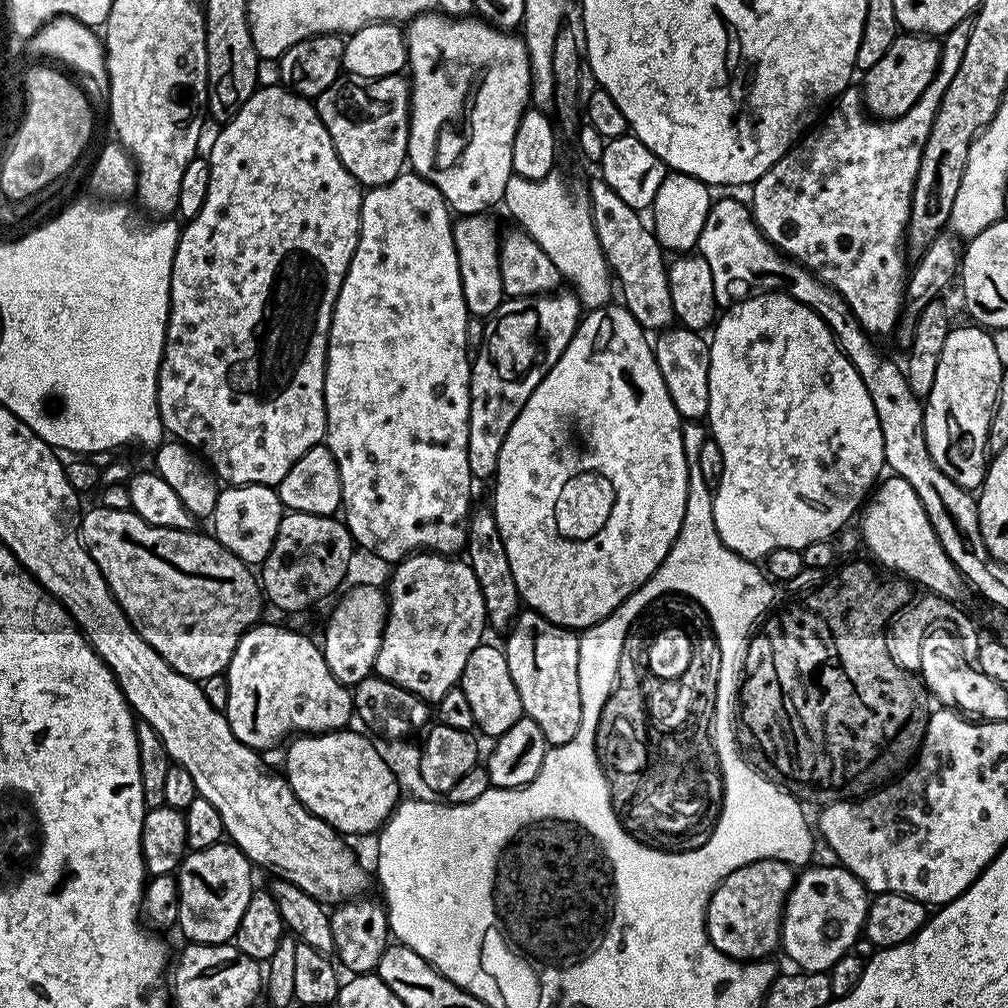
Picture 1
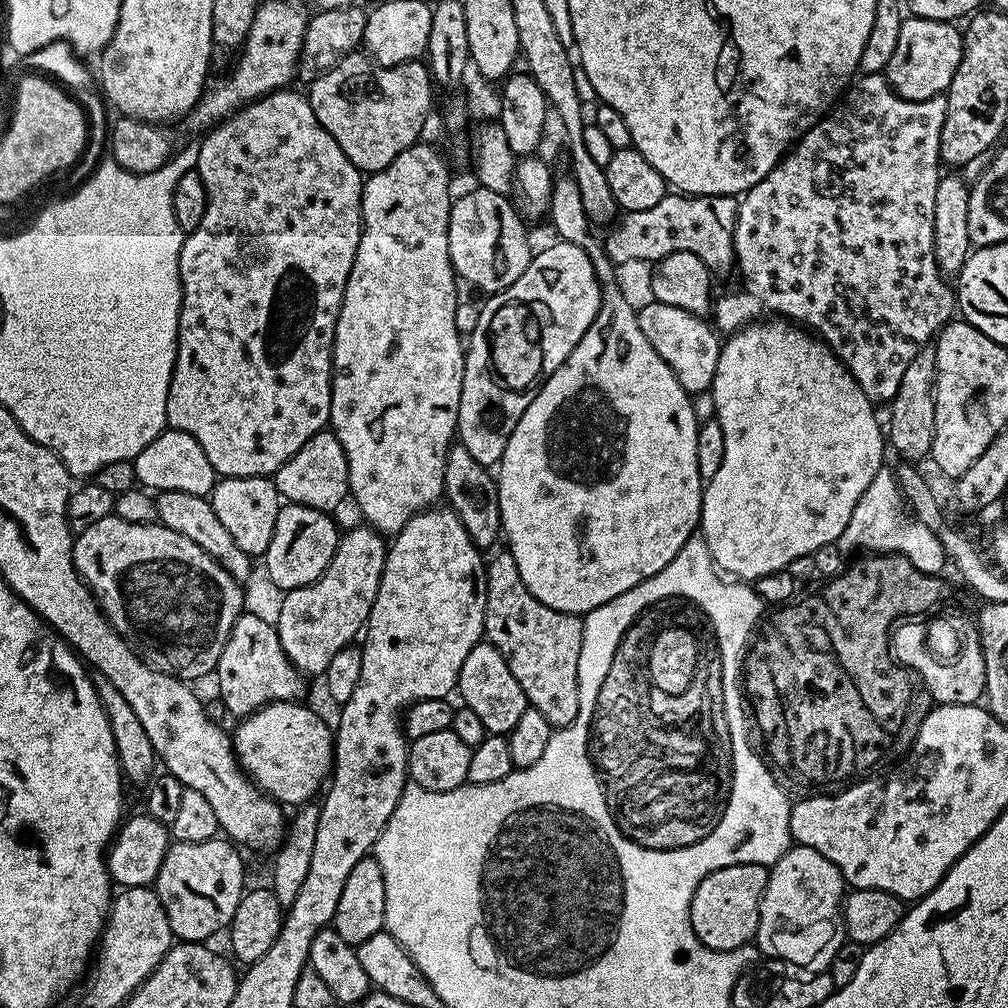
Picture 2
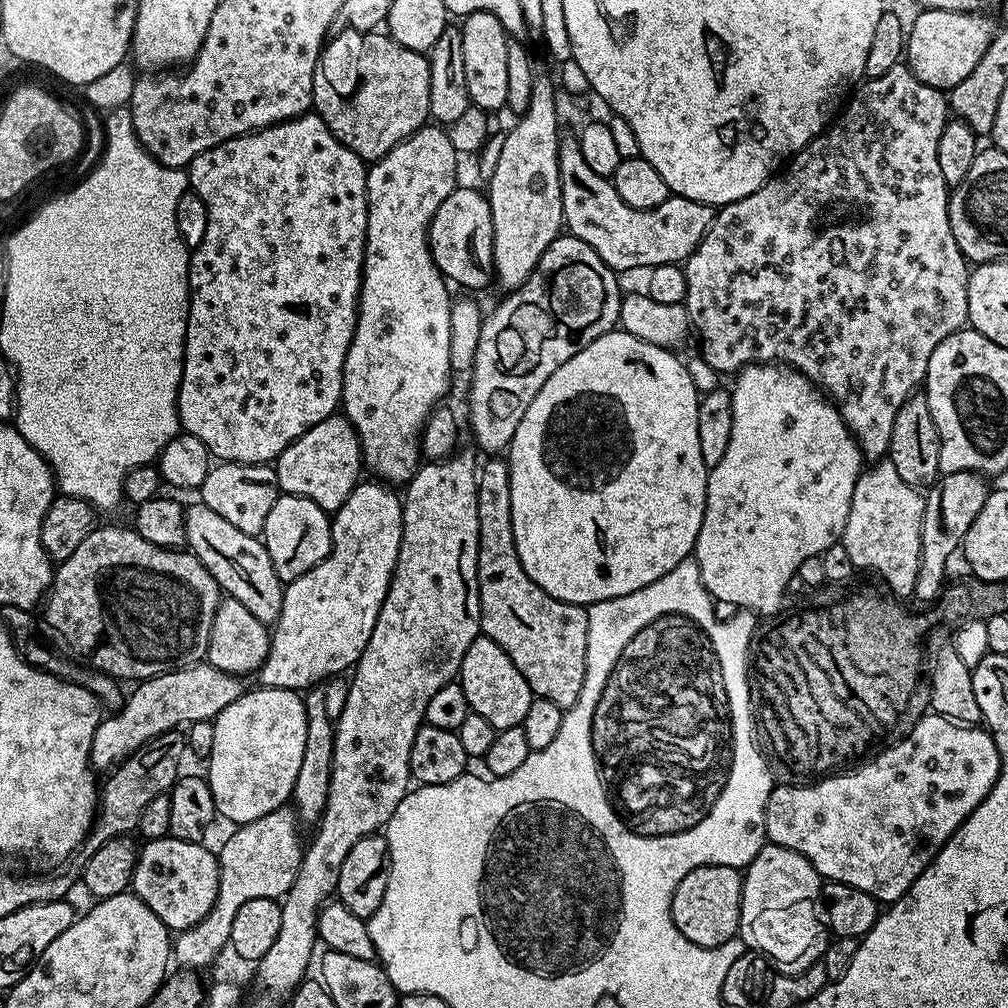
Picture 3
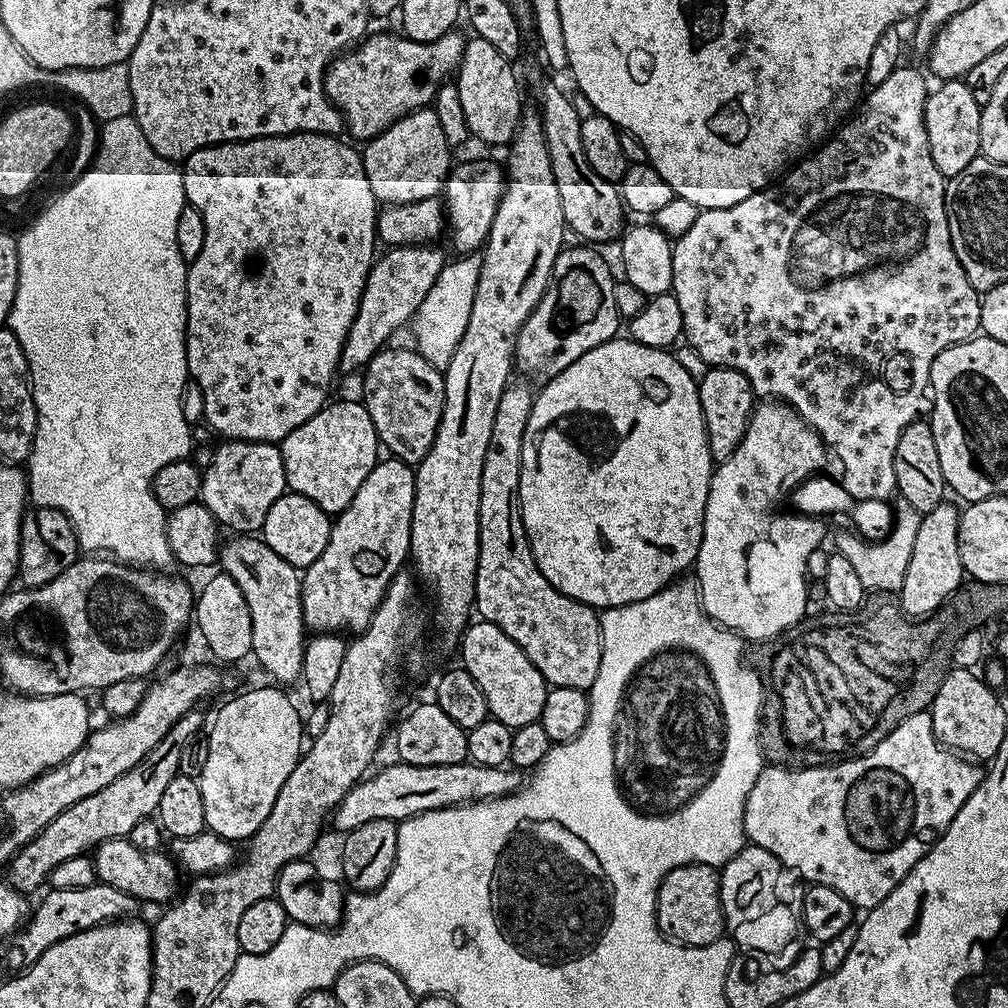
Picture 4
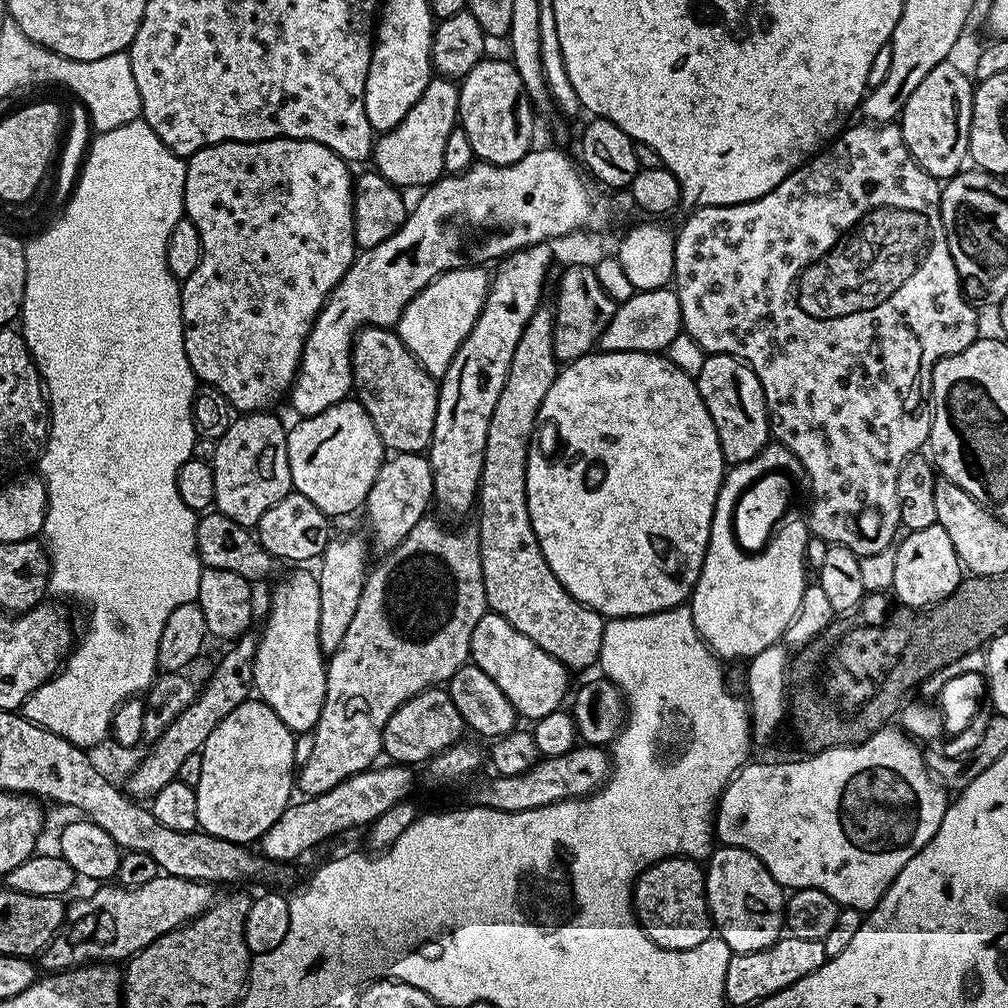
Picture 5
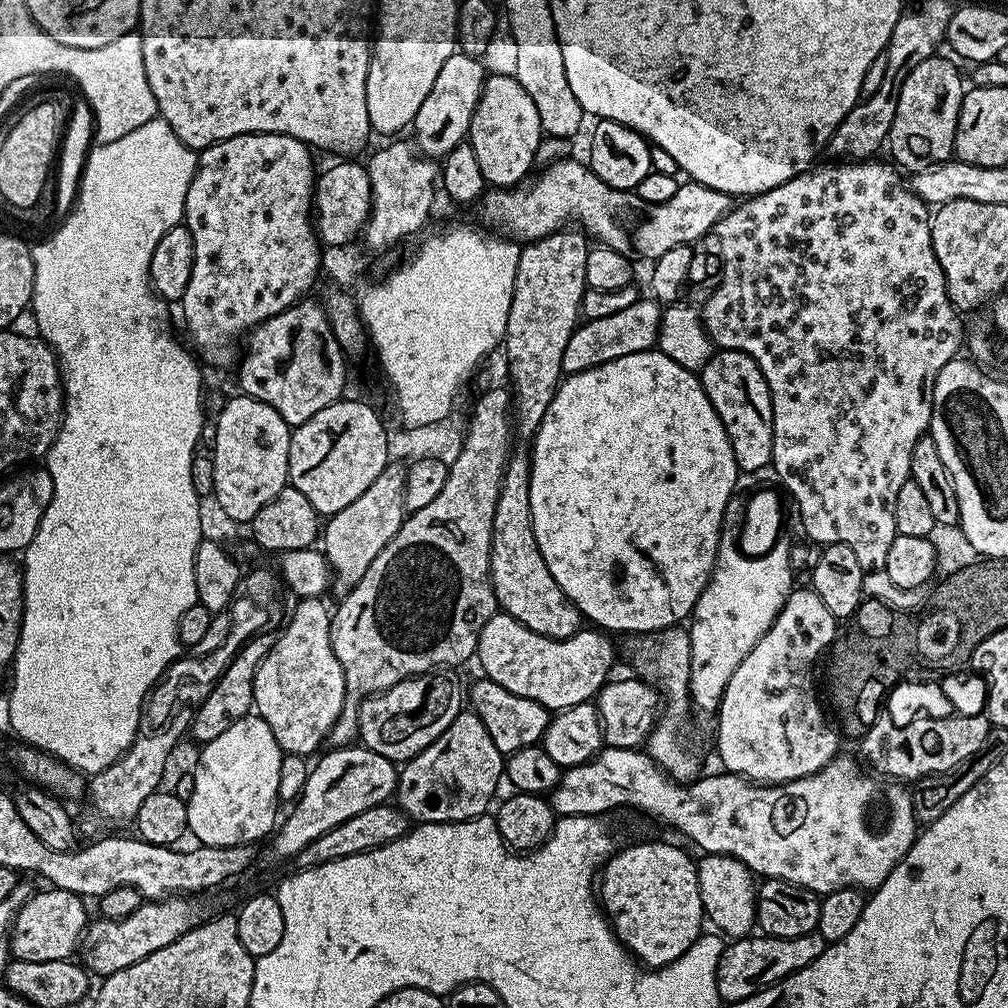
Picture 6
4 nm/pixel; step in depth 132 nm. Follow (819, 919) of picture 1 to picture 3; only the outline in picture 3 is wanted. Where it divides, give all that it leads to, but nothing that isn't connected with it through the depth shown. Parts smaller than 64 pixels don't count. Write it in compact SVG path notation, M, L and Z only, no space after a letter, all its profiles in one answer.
M765 843L760 852L743 869L744 885L740 903L739 939L744 941L745 949L760 953L781 972L801 972L823 957L830 939L827 928L818 922L814 914L814 902L820 892L822 878L814 870L812 863L802 854L786 846Z

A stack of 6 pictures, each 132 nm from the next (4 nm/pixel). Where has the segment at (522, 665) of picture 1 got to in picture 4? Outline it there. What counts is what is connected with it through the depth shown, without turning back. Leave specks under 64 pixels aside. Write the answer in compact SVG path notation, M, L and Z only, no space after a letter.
M509 382L502 398L498 398L498 410L494 414L494 426L490 430L490 446L486 446L486 458L482 462L482 486L478 522L480 523L480 549L476 567L475 611L479 619L497 624L538 666L538 674L553 688L570 686L570 690L587 692L598 678L598 666L602 666L602 630L597 609L562 594L538 570L538 562L532 553L528 535L520 513L520 479L522 478L522 442L526 426L530 422L530 410L534 399L533 389L524 384Z

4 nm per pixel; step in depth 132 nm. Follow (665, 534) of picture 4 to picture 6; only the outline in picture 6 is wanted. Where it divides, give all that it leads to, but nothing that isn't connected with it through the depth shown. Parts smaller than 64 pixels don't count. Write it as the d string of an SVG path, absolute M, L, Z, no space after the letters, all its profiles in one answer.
M658 350L626 354L622 358L614 358L614 362L602 362L593 368L565 375L542 418L540 429L536 431L535 440L531 441L530 455L530 510L534 538L550 574L554 574L554 582L562 586L564 593L580 611L581 617L609 634L659 634L687 621L691 617L692 607L712 577L720 549L720 534L725 531L726 517L729 515L728 504L733 501L738 483L738 469L730 438L726 438L726 430L714 406L710 398L706 398L706 390L700 384L699 375L678 366L674 358L666 358L666 354Z

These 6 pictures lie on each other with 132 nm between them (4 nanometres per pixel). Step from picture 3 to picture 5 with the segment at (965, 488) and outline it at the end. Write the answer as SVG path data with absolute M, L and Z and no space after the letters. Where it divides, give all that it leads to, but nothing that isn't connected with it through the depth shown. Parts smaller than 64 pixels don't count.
M938 523L926 526L926 530L914 530L905 535L900 545L895 545L894 578L891 591L906 608L928 608L939 604L960 585L962 565L950 542L950 534Z

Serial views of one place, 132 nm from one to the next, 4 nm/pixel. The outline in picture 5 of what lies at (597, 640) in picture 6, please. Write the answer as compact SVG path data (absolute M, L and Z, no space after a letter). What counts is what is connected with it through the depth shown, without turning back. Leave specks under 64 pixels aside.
M488 610L482 618L478 618L474 634L470 638L470 660L486 670L486 674L490 674L494 682L498 682L498 690L506 694L517 717L524 719L525 716L528 722L535 722L546 714L557 711L563 705L560 703L563 702L564 695L565 700L569 695L569 669L550 658L550 654L546 654L542 646L534 646L534 642L526 638L526 634L514 630L514 626L510 626L510 622L506 622L506 618L497 612Z

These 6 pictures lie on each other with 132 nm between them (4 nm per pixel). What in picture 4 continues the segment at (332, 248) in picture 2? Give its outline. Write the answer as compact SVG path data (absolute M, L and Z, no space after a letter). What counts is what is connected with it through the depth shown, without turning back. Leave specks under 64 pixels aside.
M296 132L292 136L259 136L256 140L241 140L203 148L183 161L184 199L202 214L206 222L206 242L202 254L188 264L188 374L200 387L204 399L204 420L225 441L245 440L279 445L302 422L310 422L329 403L328 391L332 379L338 376L340 355L348 337L350 326L358 314L362 290L366 286L368 272L377 255L378 237L376 217L378 201L370 190L370 178L366 178L364 158L340 138L324 132Z

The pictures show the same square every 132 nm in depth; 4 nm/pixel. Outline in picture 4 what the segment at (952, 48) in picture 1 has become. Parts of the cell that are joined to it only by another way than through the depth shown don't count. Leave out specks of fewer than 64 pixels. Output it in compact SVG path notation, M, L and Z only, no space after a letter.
M907 66L896 68L894 74L890 74L890 78L886 78L886 82L875 85L871 89L872 93L869 91L863 97L859 107L837 127L831 138L825 139L815 151L803 157L787 175L769 184L761 192L750 194L750 198L742 198L742 202L738 202L734 206L701 210L698 218L694 218L694 226L690 226L690 230L686 230L686 234L675 237L672 244L673 284L671 293L678 298L678 307L682 309L682 322L684 323L684 336L686 337L687 347L698 350L698 354L702 354L705 362L713 368L733 368L742 374L746 374L746 378L752 384L753 393L757 397L771 398L773 401L786 404L789 408L795 410L806 421L808 426L820 436L825 449L831 455L832 452L836 455L836 460L840 463L841 470L844 471L841 475L839 474L838 480L856 501L866 499L891 501L897 495L896 479L894 478L894 450L898 450L898 438L902 438L902 430L906 430L906 426L910 426L914 421L921 419L922 412L920 412L920 408L927 409L929 407L930 400L928 395L932 382L934 358L938 358L938 354L942 354L942 350L946 350L951 344L961 344L964 340L972 339L973 336L981 331L981 297L970 282L970 278L966 278L966 270L962 270L962 262L958 262L958 254L954 254L954 246L950 242L950 226L948 225L948 215L944 205L946 177L938 170L938 166L934 166L934 158L930 158L930 142L928 141L926 126L924 125L924 107L928 101L930 85L924 81L925 73L921 72L916 68L907 68Z

